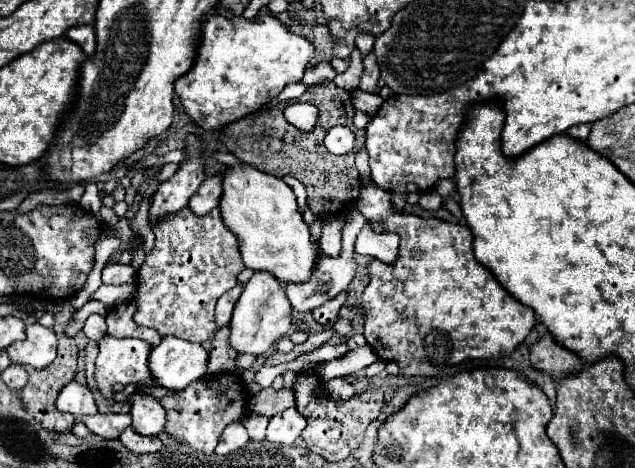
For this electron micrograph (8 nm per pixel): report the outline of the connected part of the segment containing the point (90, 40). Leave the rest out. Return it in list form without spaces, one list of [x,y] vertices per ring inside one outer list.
[[[92,25],[70,27],[66,31],[66,37],[70,37],[70,41],[78,43],[88,57],[92,57],[96,53],[96,33],[94,33],[94,27]]]

